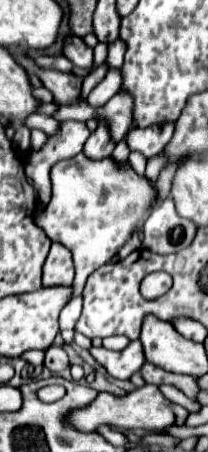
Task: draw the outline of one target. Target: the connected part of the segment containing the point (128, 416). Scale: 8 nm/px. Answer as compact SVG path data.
M144 385L122 397L102 391L92 401L92 405L86 405L86 409L74 409L74 413L70 413L70 417L66 417L66 421L70 421L70 425L74 425L74 429L84 431L84 433L96 431L100 425L110 425L110 427L118 427L118 429L162 431L168 425L184 425L186 417L188 417L188 411L182 405L170 403L156 385Z

